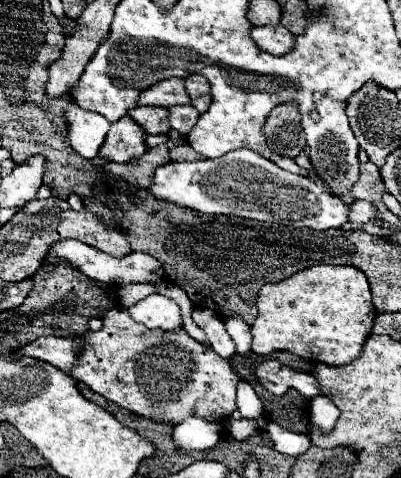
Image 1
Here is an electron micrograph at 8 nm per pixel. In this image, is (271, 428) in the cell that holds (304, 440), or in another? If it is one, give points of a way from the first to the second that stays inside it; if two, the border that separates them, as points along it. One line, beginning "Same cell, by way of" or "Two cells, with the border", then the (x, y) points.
Same cell, by way of (300, 440)

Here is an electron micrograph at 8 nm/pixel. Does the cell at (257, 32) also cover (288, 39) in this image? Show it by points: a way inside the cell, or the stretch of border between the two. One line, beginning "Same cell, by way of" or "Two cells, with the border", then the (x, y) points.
Same cell, by way of (280, 47)

